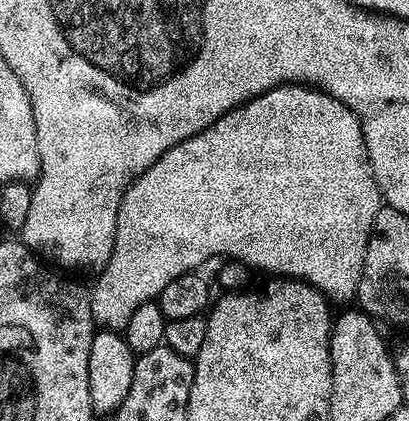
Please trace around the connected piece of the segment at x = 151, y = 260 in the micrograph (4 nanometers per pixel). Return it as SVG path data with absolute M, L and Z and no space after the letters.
M309 84L276 86L257 98L249 99L234 110L228 110L223 117L215 120L215 124L203 128L203 132L175 144L175 148L163 152L163 156L159 156L155 164L151 164L138 178L132 179L131 184L126 185L125 194L121 197L111 260L107 260L107 264L96 275L97 283L91 286L89 303L93 321L101 328L124 331L127 320L131 320L131 315L135 312L135 308L139 308L139 304L160 299L163 288L167 288L171 280L196 271L204 262L209 262L212 258L225 258L221 260L232 260L234 263L246 262L257 270L266 270L269 276L288 276L307 282L321 291L333 304L352 303L357 297L357 289L363 278L363 264L367 256L367 244L373 231L375 216L381 211L382 205L381 189L377 187L369 163L369 153L365 147L365 137L355 112L351 112L351 108L344 106L329 93Z

